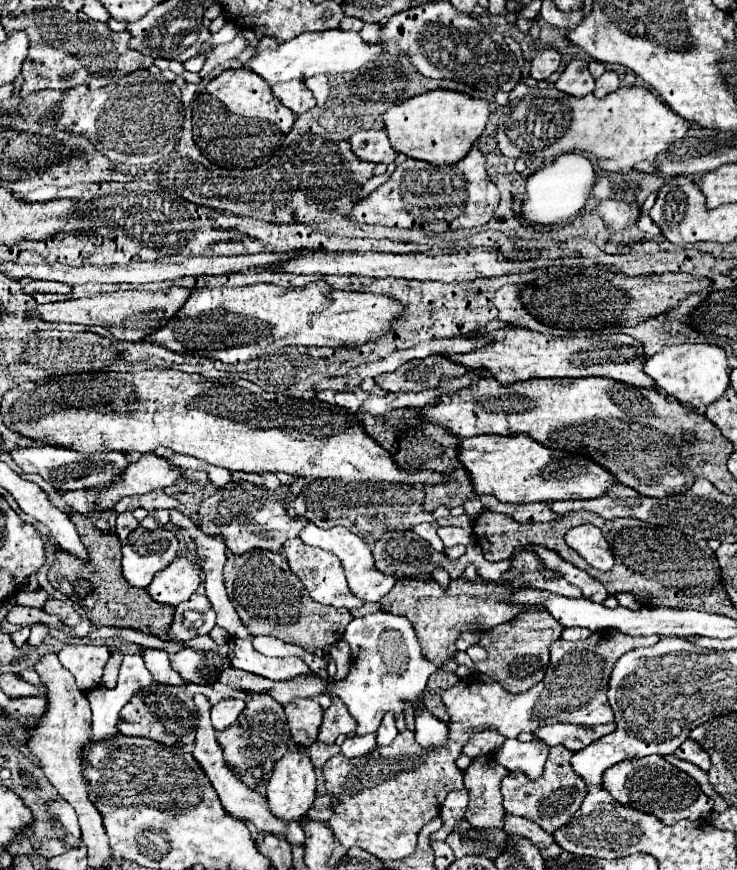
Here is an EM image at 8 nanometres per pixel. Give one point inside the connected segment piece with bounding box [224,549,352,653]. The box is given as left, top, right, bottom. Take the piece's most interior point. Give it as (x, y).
(270, 600)

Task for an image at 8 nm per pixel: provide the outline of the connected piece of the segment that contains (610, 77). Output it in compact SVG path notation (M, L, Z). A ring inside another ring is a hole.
M606 71L606 73L604 73L600 79L596 79L594 97L598 97L598 99L606 97L608 93L612 93L612 91L616 91L616 89L618 89L618 83L620 83L618 75L616 75L614 71Z

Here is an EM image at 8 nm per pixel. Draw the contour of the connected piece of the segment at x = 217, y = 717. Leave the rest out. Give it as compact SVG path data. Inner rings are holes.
M222 699L220 703L216 703L210 711L214 729L222 731L222 729L230 727L238 719L242 709L244 709L244 701L238 701L238 699Z

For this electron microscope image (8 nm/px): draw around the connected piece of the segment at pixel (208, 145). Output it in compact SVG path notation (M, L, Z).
M230 69L208 83L206 91L194 101L192 131L198 149L210 161L224 169L252 169L264 165L286 133L292 129L296 115L286 109L270 91L262 77L254 77L248 69Z

